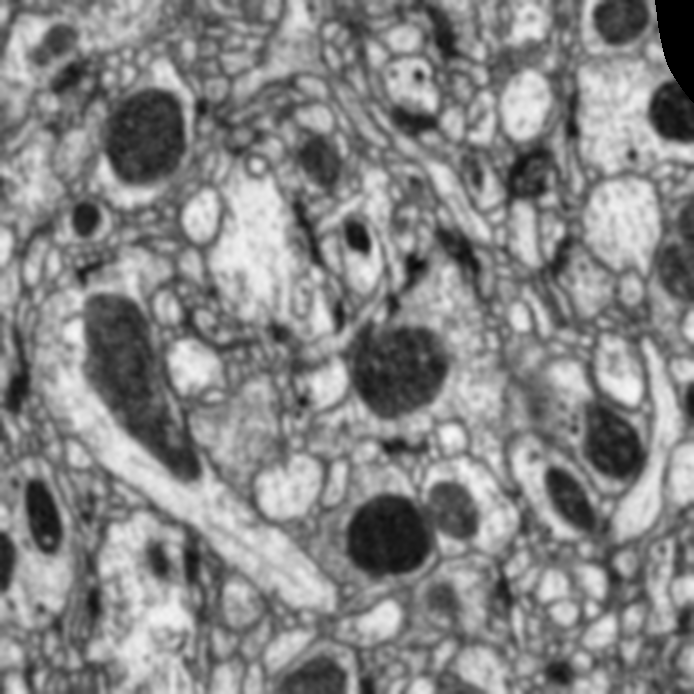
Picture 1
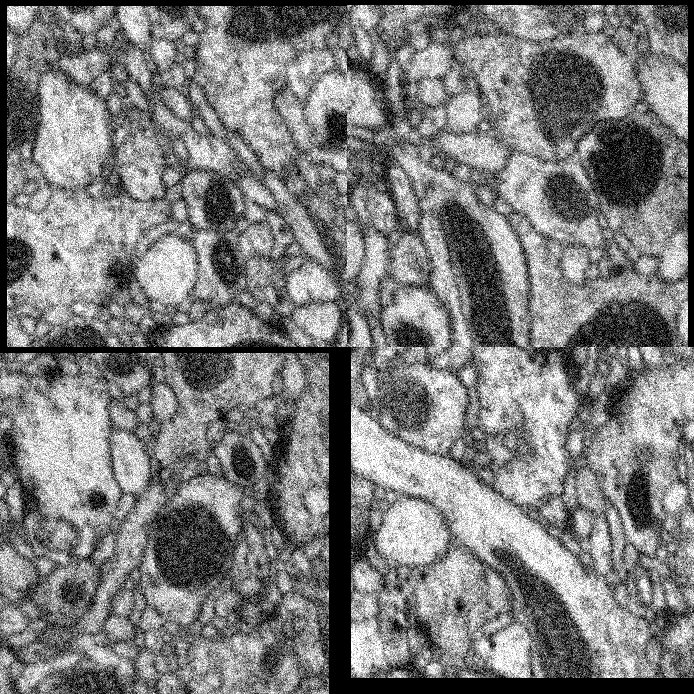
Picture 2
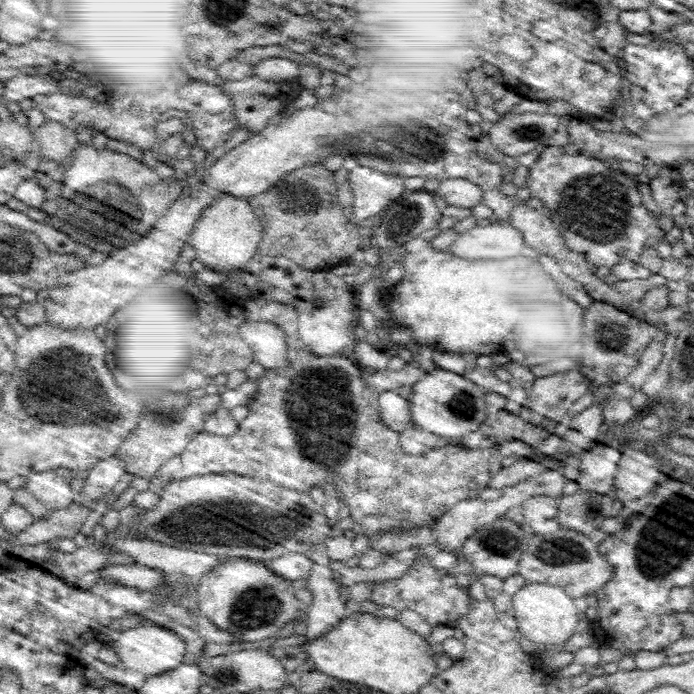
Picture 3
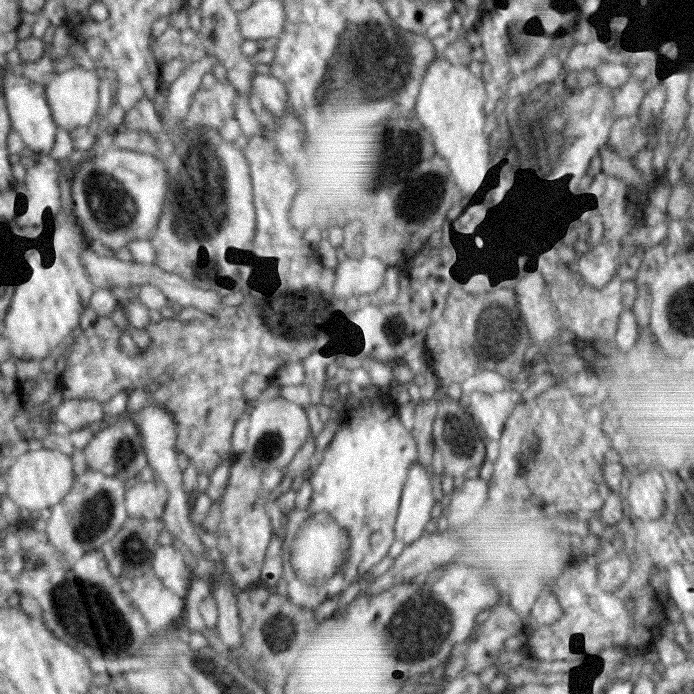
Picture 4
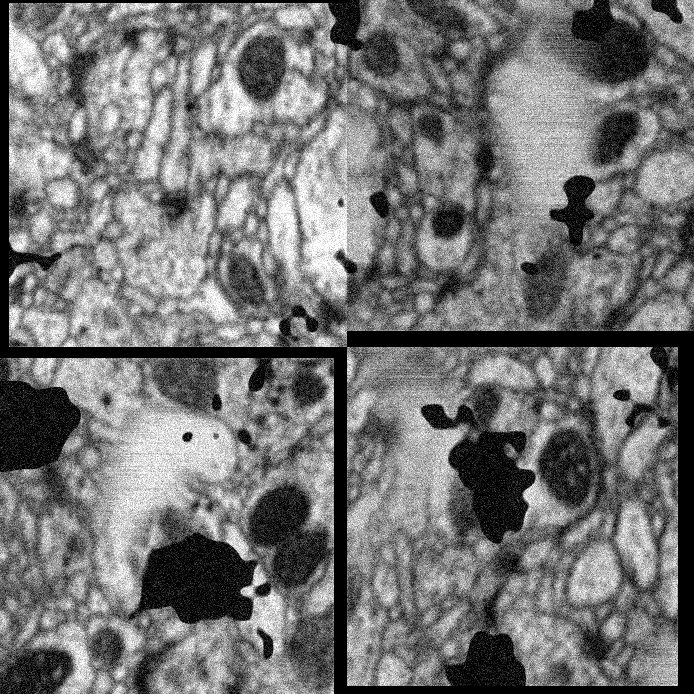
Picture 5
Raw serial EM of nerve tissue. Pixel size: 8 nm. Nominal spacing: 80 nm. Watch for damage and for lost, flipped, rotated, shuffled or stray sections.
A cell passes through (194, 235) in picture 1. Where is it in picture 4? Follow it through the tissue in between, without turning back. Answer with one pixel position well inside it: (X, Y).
(415, 507)

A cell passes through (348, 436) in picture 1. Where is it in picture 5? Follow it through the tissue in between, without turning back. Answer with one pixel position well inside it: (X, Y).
(535, 284)

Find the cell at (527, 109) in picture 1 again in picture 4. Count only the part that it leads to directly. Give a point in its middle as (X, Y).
(36, 481)

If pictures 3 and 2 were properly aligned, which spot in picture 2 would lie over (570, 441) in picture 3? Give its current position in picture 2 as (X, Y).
(331, 247)

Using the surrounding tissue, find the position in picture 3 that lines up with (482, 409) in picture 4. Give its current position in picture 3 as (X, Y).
(376, 202)

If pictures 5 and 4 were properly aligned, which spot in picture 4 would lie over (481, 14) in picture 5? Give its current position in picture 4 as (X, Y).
(179, 675)

